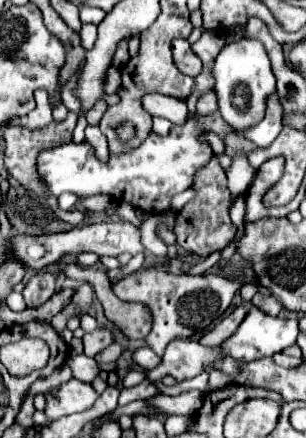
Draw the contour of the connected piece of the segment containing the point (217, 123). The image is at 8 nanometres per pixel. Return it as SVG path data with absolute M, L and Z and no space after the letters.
M218 110L208 116L196 112L192 116L188 114L182 126L172 126L166 136L150 132L138 148L124 154L110 154L108 162L100 162L88 142L68 142L46 150L38 156L38 172L42 172L42 180L46 180L54 196L62 192L72 192L78 198L106 194L118 202L132 202L132 206L144 214L162 214L170 210L172 196L188 190L194 182L194 174L214 156L210 144L200 140L202 132L216 132L224 138L234 132L234 128L222 120Z

